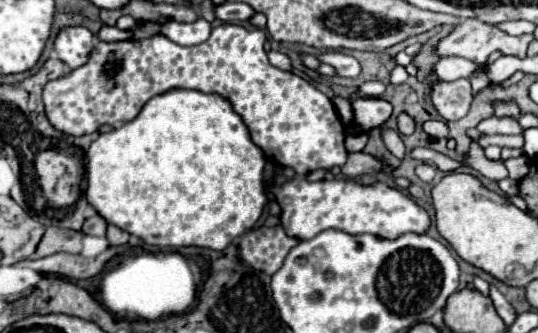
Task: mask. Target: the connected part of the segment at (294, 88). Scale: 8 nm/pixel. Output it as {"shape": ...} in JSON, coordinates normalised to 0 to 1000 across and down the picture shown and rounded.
{"shape":[[[424,69],[398,81],[387,123],[357,141],[327,135],[323,123],[316,123],[297,99],[260,123],[216,123],[216,129],[186,123],[171,147],[164,183],[152,201],[134,207],[126,225],[97,237],[82,255],[78,291],[86,315],[86,351],[100,387],[123,405],[152,411],[175,399],[190,375],[219,375],[227,363],[245,363],[275,297],[312,267],[327,267],[327,261],[368,267],[379,279],[409,279],[413,291],[420,291],[431,309],[435,333],[461,375],[468,423],[491,453],[491,465],[509,495],[543,502],[554,532],[565,532],[569,520],[587,508],[613,514],[617,502],[636,502],[647,477],[647,459],[639,459],[643,387],[617,303],[561,231],[502,195],[498,165],[491,153],[491,129],[494,129],[494,99],[487,87],[461,93],[446,75],[424,75]]]}

